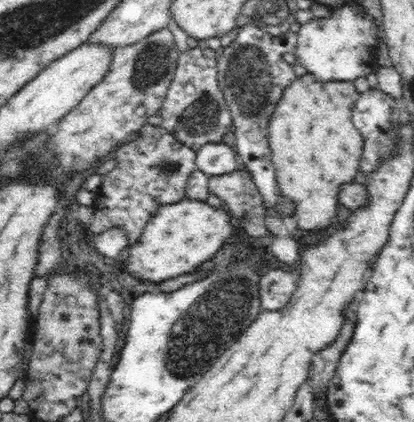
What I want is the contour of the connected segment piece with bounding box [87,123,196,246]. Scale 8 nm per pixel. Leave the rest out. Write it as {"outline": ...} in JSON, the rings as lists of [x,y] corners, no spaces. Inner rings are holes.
{"outline":[[[144,124],[138,136],[113,152],[113,157],[120,158],[120,168],[103,175],[92,206],[96,217],[87,224],[88,231],[98,236],[112,228],[123,228],[129,246],[136,244],[146,224],[161,207],[177,204],[185,198],[186,182],[196,170],[195,156],[195,150],[182,144],[162,125]]]}

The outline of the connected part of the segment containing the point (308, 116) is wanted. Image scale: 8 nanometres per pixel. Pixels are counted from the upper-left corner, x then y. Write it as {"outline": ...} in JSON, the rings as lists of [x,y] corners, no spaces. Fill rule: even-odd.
{"outline":[[[312,75],[296,76],[287,86],[283,98],[276,104],[276,110],[268,124],[269,147],[272,149],[272,162],[276,169],[276,180],[280,196],[292,200],[296,206],[294,218],[300,230],[304,232],[322,232],[338,224],[338,192],[342,184],[354,183],[360,172],[360,158],[363,155],[364,139],[352,122],[355,102],[362,93],[362,88],[353,81],[318,83]]]}

